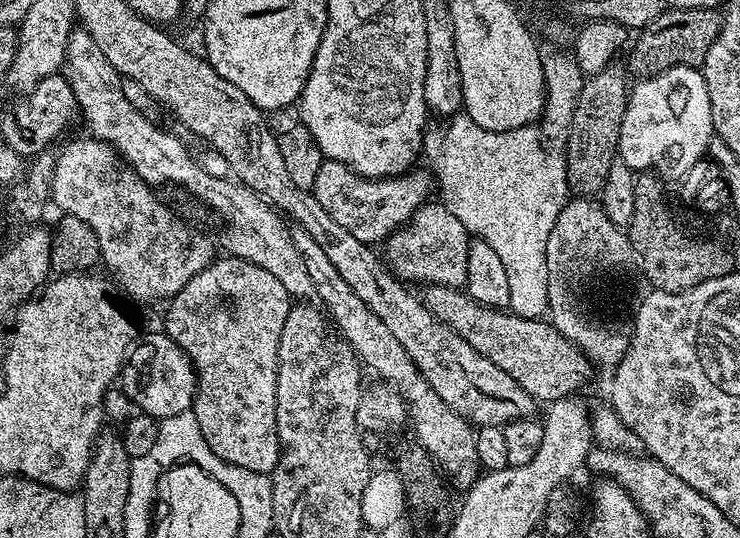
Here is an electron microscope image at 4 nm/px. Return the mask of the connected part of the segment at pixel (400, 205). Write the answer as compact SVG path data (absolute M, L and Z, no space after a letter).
M325 159L318 170L318 179L314 182L311 193L314 198L318 198L322 210L326 210L326 214L338 222L338 226L350 230L350 234L354 234L354 238L363 244L376 246L376 243L379 245L387 241L397 228L402 228L411 221L412 215L423 204L429 203L428 176L416 171L409 170L397 178L370 180L366 176L359 176L342 162Z

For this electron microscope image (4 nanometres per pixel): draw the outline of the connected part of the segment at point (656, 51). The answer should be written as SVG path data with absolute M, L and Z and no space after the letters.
M673 8L671 12L664 12L658 18L654 18L645 28L639 29L640 36L631 45L632 61L627 61L626 68L633 77L647 78L656 76L659 72L665 72L671 68L677 68L685 64L688 68L703 65L706 54L720 33L722 16L715 8Z

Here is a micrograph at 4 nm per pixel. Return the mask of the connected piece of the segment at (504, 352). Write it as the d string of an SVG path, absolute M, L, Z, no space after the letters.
M429 284L423 289L424 307L444 324L449 331L458 334L470 344L478 354L485 356L504 370L526 390L537 402L563 400L576 394L576 391L592 376L593 361L578 345L571 344L543 319L526 320L513 316L511 311L487 308L476 300L468 298L467 291L454 288L443 288L440 284Z

